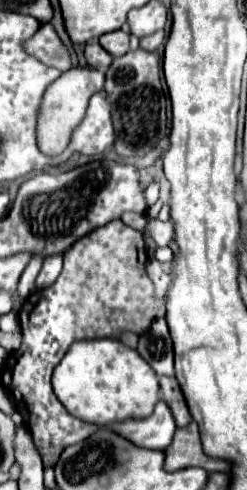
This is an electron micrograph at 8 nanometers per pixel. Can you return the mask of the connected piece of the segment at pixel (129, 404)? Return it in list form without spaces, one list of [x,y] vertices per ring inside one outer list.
[[[116,338],[82,340],[70,346],[68,354],[54,368],[52,386],[64,408],[78,420],[112,424],[130,418],[146,418],[160,400],[158,376],[150,364]]]

